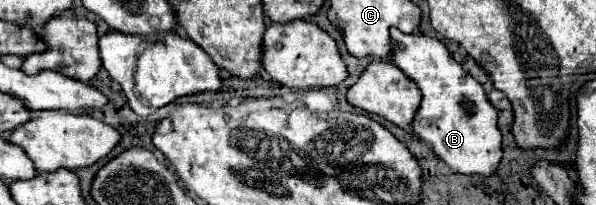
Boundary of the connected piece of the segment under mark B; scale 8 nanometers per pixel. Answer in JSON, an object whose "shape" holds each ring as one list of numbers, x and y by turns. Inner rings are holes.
{"shape":[[392,28,394,54,392,62,422,90,422,104,414,118,414,132,428,142,436,156,444,160,454,172,492,176,502,160,502,134,496,126,498,112,488,102,480,82,472,78,450,56,448,48,430,36,402,34]]}

